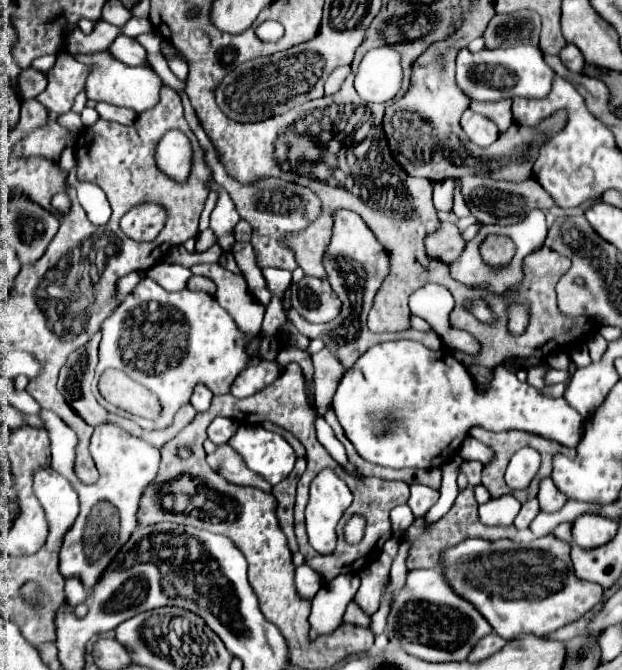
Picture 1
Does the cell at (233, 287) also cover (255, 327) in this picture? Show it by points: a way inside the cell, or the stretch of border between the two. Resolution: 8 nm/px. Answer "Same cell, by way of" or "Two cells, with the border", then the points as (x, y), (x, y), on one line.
Same cell, by way of (244, 308)

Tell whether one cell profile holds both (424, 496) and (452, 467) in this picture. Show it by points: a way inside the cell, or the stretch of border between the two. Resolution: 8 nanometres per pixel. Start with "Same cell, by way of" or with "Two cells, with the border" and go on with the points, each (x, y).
Two cells, with the border (424, 517), (429, 512), (429, 509), (432, 509), (435, 506), (435, 503), (437, 503), (437, 501), (439, 500), (439, 490)

